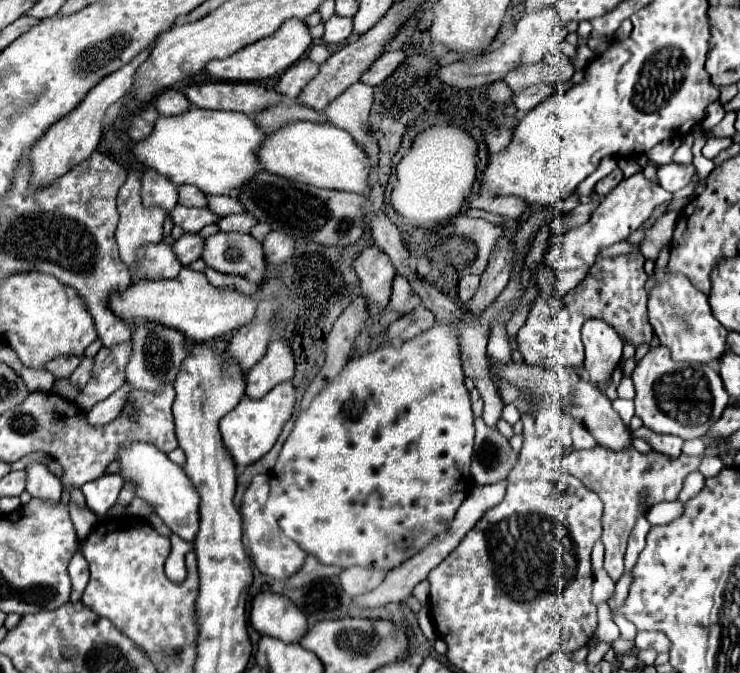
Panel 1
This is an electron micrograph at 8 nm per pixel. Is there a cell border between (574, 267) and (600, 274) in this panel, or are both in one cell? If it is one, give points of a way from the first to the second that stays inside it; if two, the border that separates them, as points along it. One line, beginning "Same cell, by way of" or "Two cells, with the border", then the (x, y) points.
Two cells, with the border (566, 294), (577, 287), (579, 283), (582, 283), (582, 280), (586, 279), (589, 271), (600, 257)

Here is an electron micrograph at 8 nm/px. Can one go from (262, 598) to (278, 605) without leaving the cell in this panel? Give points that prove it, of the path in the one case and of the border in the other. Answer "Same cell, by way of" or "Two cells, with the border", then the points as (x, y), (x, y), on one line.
Same cell, by way of (270, 603)

